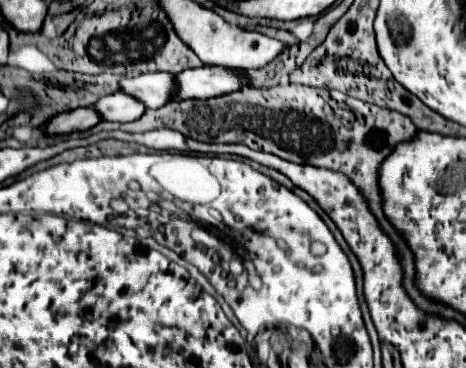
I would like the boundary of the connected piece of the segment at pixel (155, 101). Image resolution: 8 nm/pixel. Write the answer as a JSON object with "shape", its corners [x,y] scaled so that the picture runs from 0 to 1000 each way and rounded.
{"shape":[[[341,196],[341,201],[298,201],[281,212],[264,212],[255,223],[255,245],[290,261],[311,293],[345,293],[367,272],[376,228],[376,201]]]}

